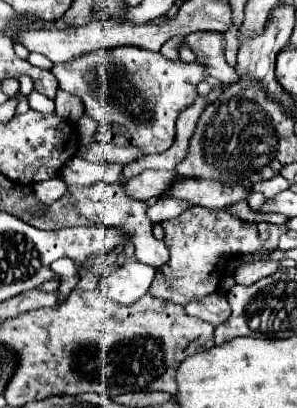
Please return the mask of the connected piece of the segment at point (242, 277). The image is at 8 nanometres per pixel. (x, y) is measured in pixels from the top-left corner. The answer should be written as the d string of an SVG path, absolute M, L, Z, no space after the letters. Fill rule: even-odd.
M266 261L263 263L250 263L250 265L242 265L242 267L238 267L238 271L236 271L236 283L242 283L242 285L252 285L252 283L256 283L258 279L262 279L262 277L266 277L266 275L270 275L270 273L274 273L280 268L280 263L278 261Z

